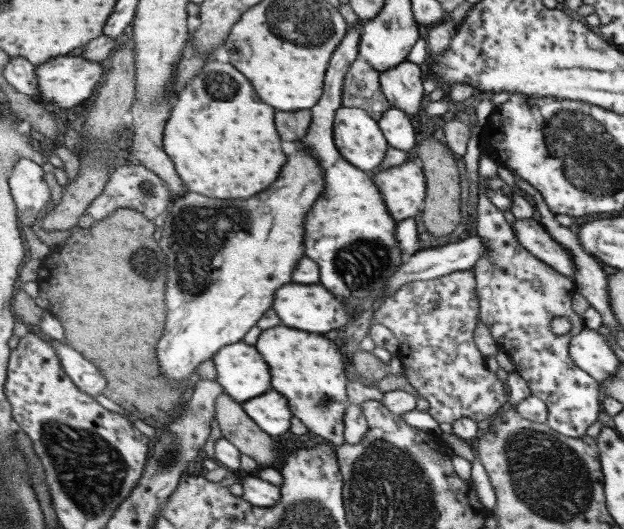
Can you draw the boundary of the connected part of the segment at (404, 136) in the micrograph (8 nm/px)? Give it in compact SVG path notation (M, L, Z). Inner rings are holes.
M392 107L385 111L378 123L389 142L389 146L409 153L417 145L416 124L411 121L409 112Z

